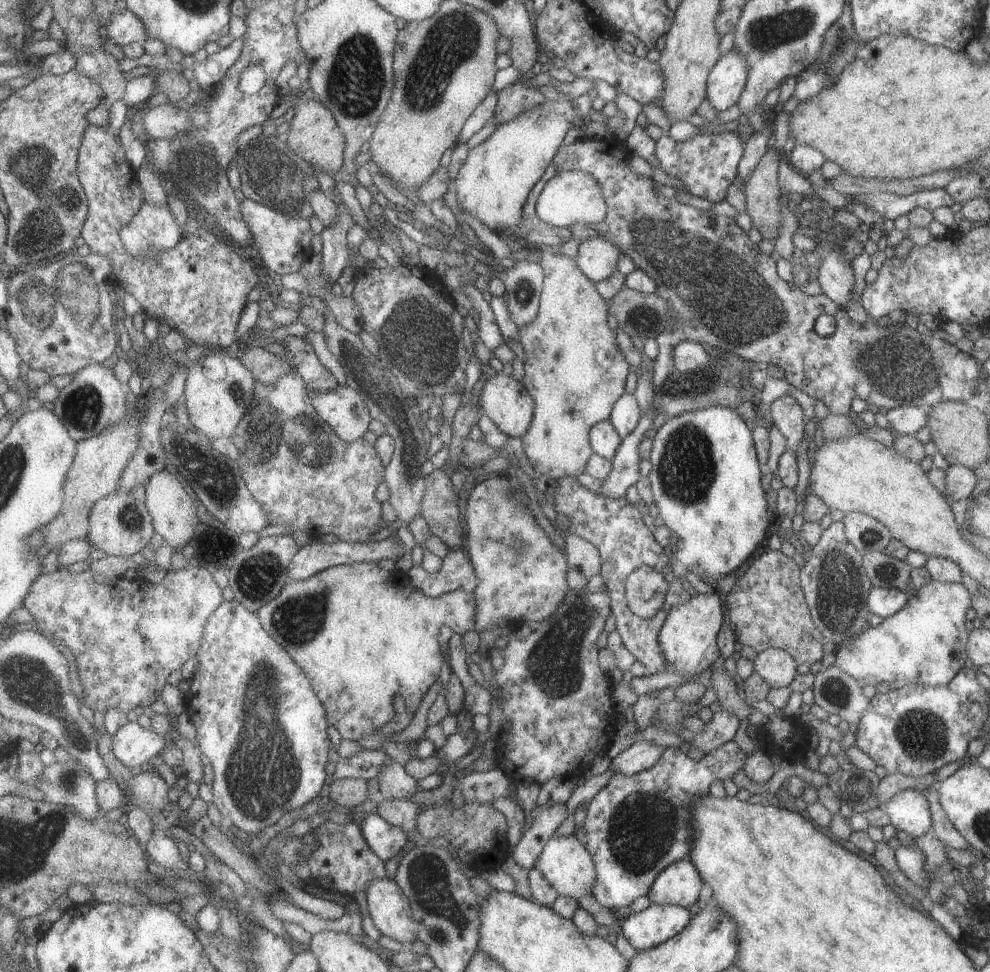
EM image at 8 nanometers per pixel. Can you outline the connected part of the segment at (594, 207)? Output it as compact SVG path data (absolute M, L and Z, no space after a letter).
M565 171L553 177L538 200L538 215L556 227L582 226L600 223L606 215L604 194L594 178L585 171Z

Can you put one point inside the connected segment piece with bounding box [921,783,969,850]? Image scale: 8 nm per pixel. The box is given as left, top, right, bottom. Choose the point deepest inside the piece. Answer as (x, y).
(942, 829)

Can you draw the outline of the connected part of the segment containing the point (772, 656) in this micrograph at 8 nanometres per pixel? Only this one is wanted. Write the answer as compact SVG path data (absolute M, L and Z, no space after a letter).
M766 648L757 653L752 663L754 671L770 689L786 687L796 674L796 662L781 649Z

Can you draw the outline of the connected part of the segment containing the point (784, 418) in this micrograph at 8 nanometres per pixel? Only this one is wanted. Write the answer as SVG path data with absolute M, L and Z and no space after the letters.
M782 395L773 400L770 411L773 425L785 437L787 450L794 453L806 422L801 407L793 397Z

